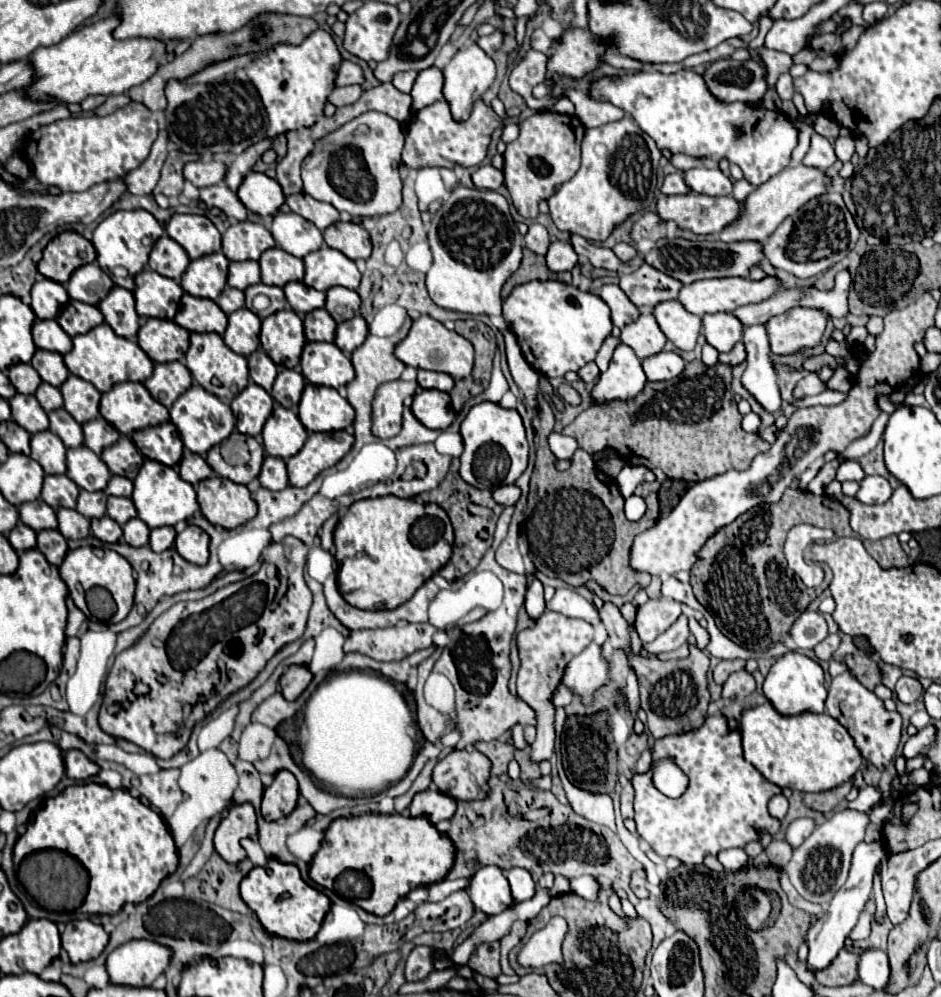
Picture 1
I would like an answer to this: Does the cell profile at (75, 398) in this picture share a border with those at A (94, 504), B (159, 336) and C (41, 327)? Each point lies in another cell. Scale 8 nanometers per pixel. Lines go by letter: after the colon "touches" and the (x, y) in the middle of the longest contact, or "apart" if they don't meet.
A: apart
B: apart
C: apart

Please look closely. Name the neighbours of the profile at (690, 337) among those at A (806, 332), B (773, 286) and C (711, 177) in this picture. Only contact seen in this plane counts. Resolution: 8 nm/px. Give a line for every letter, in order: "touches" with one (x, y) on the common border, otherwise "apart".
A: apart
B: touches (687, 309)
C: apart

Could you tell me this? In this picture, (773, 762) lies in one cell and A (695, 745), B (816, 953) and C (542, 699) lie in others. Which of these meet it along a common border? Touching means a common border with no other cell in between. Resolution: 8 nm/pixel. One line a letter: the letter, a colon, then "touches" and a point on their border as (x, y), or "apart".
A: touches (753, 765)
B: apart
C: apart

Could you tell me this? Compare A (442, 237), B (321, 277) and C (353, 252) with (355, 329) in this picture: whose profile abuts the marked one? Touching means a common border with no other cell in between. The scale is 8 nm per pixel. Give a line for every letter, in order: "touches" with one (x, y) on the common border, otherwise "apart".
A: apart
B: apart
C: apart

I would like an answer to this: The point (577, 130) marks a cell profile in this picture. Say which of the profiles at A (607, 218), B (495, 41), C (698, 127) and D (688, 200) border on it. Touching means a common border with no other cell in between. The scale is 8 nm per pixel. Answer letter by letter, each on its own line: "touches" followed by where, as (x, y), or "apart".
A: touches (577, 168)
B: apart
C: apart
D: apart

